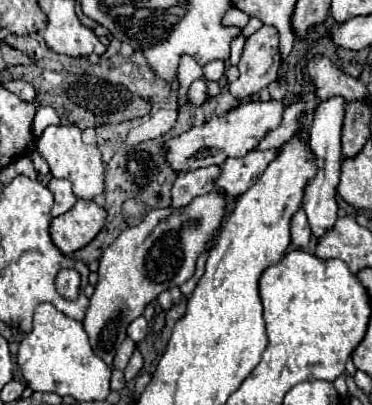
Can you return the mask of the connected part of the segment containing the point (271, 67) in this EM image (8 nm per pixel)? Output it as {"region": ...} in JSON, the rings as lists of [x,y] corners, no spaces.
{"region":[[[262,26],[254,32],[244,46],[238,70],[240,78],[230,84],[234,98],[246,100],[266,88],[278,76],[278,32],[272,26]]]}

